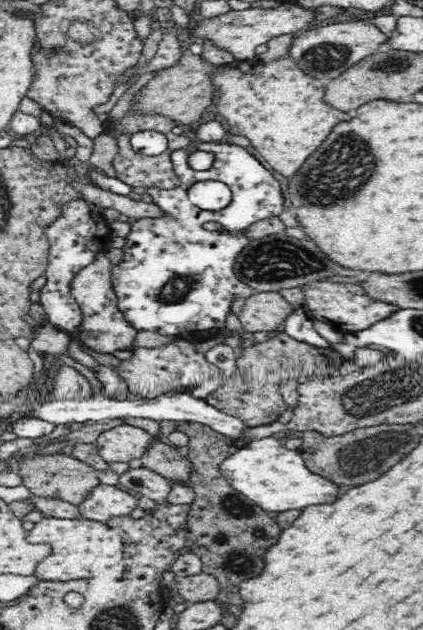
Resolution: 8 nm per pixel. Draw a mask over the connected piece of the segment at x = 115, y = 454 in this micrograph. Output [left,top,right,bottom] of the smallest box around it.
[96,424,154,463]

